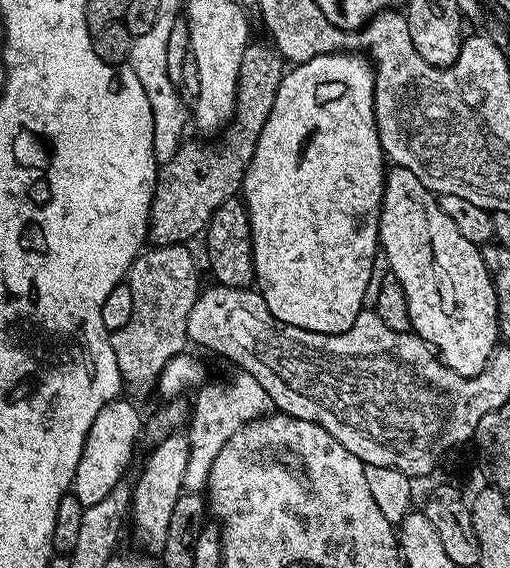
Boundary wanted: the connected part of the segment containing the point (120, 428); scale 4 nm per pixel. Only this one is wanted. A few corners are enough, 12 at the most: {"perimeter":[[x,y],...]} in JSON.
{"perimeter":[[125,397],[99,409],[71,488],[86,505],[122,482],[143,419]]}

